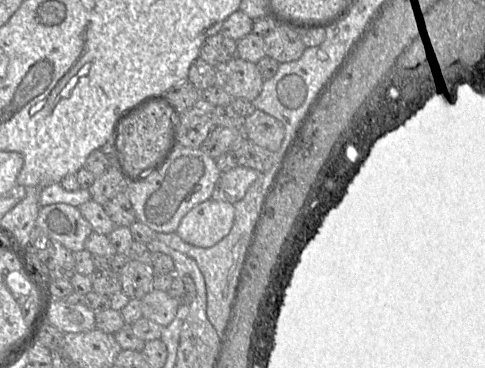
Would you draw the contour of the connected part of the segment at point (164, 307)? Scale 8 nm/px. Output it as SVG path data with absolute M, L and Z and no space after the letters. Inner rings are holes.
M150 290L141 299L143 317L161 326L167 326L174 319L179 304L167 291Z

